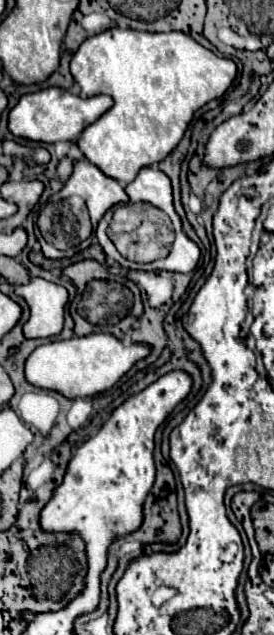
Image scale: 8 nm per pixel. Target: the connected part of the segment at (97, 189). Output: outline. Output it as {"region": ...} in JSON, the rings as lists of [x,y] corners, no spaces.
{"region":[[[81,159],[74,164],[71,176],[57,193],[59,199],[71,195],[79,195],[85,199],[93,229],[107,213],[107,209],[127,201],[127,193],[123,191],[123,187],[115,179],[107,177],[99,167],[91,165],[87,159]]]}

